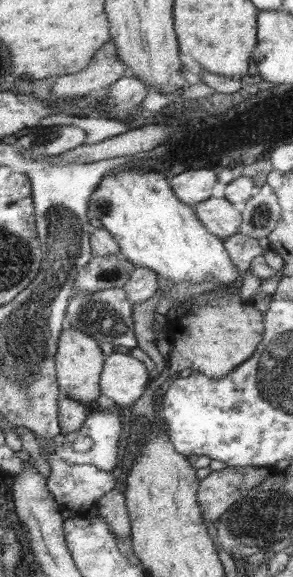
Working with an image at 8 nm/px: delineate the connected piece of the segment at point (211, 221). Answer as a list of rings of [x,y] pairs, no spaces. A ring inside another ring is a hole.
[[[223,195],[212,196],[194,208],[199,220],[219,238],[226,239],[239,233],[239,227],[243,225],[242,213]]]

